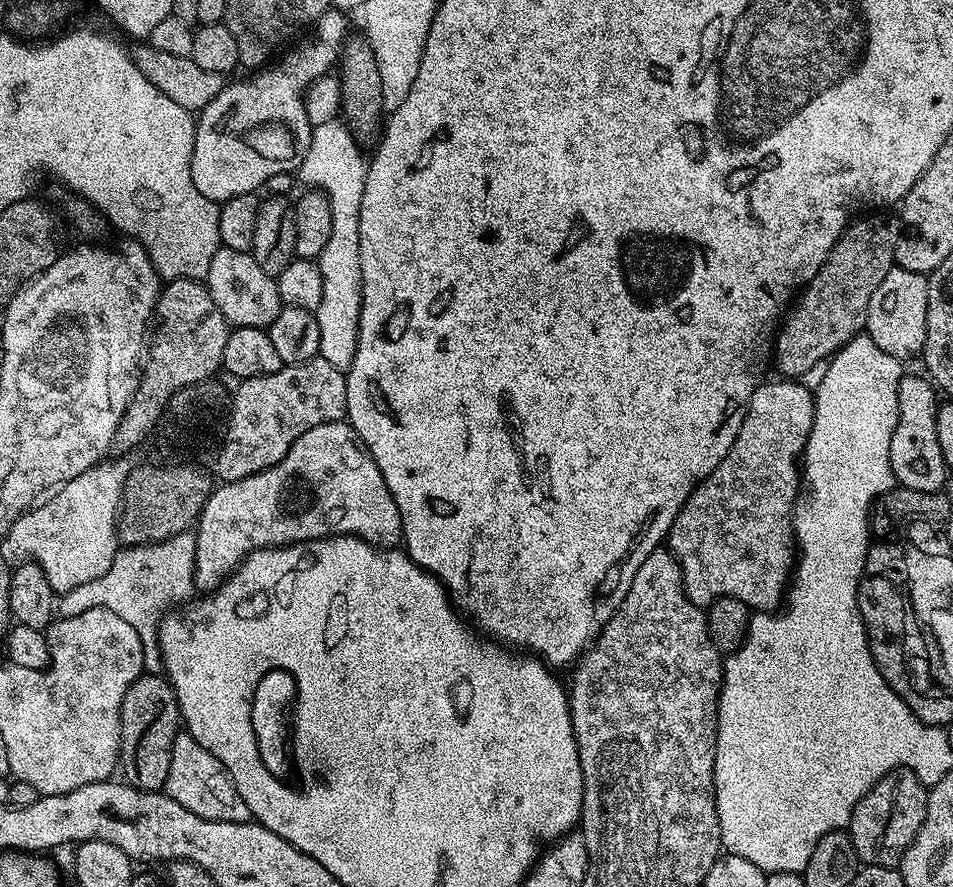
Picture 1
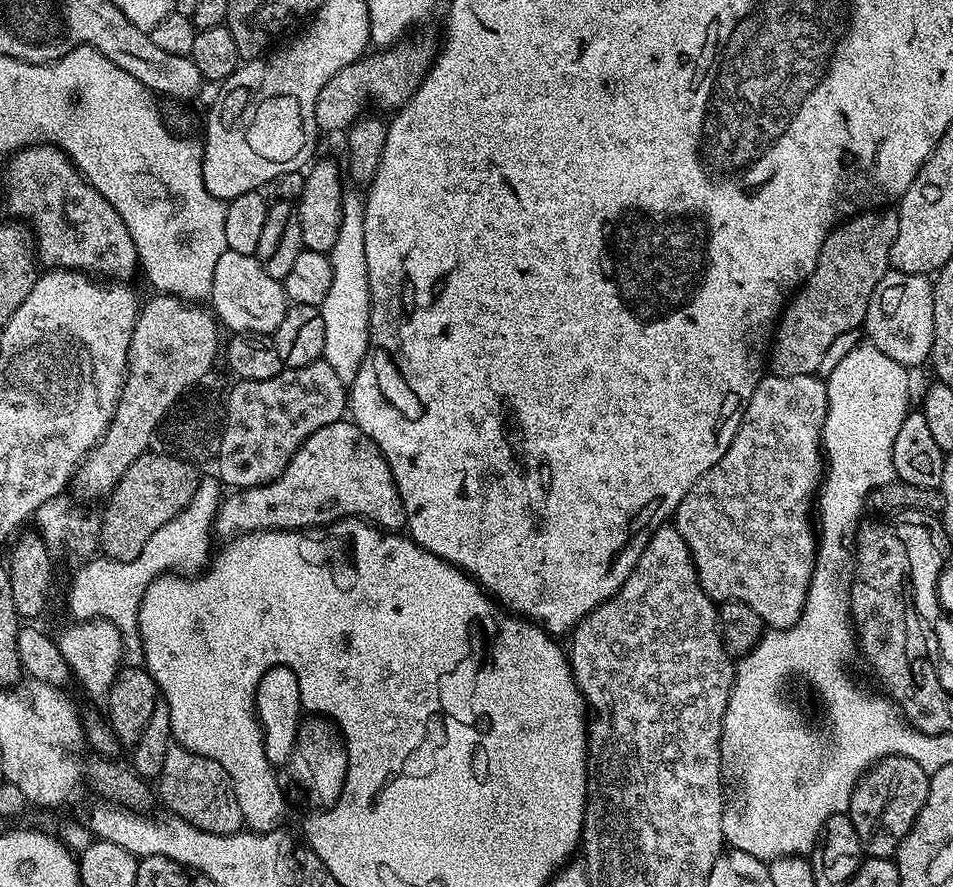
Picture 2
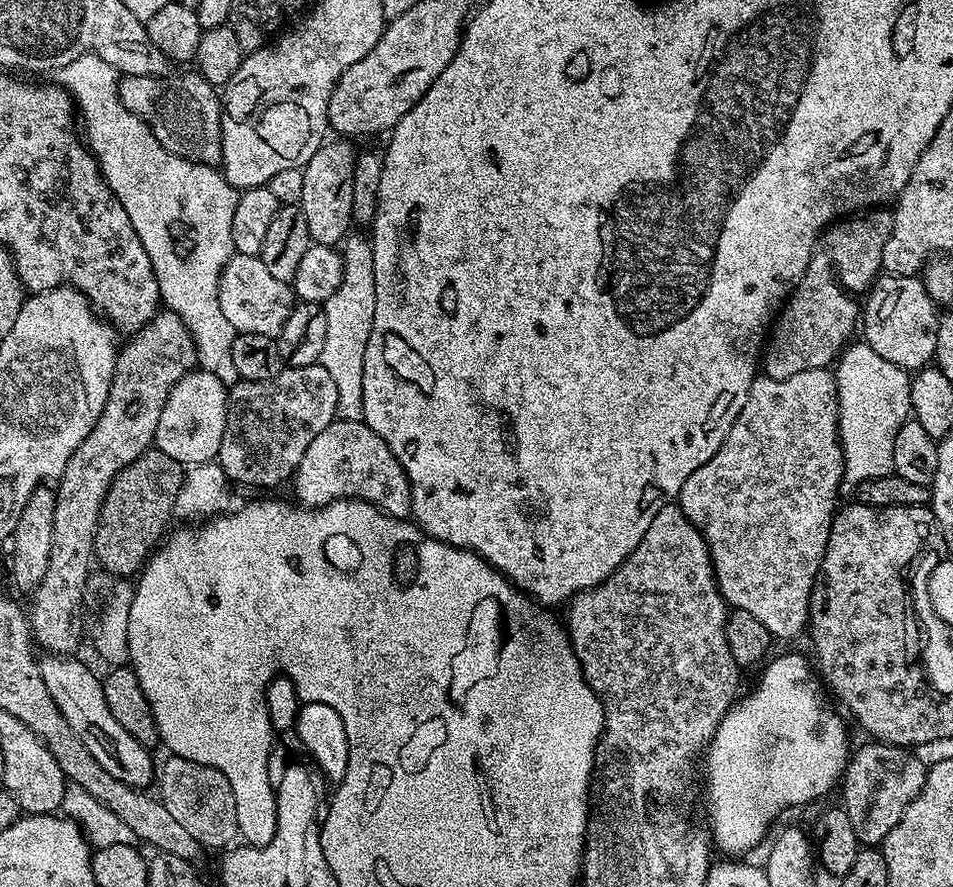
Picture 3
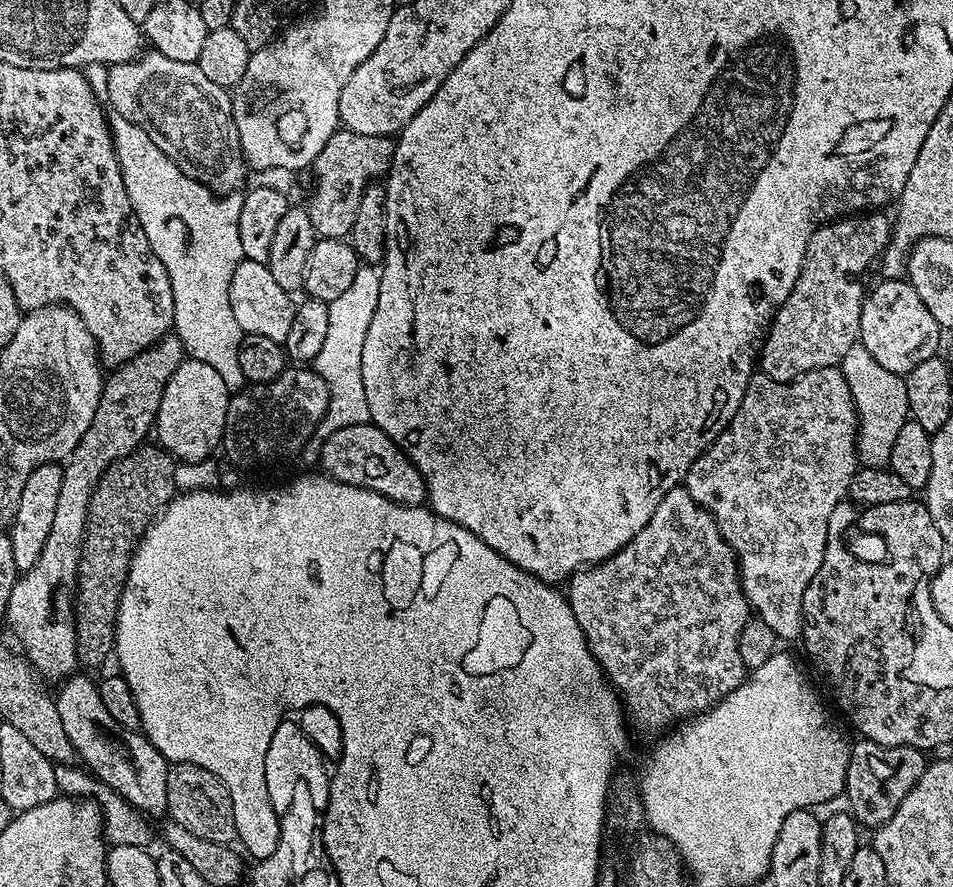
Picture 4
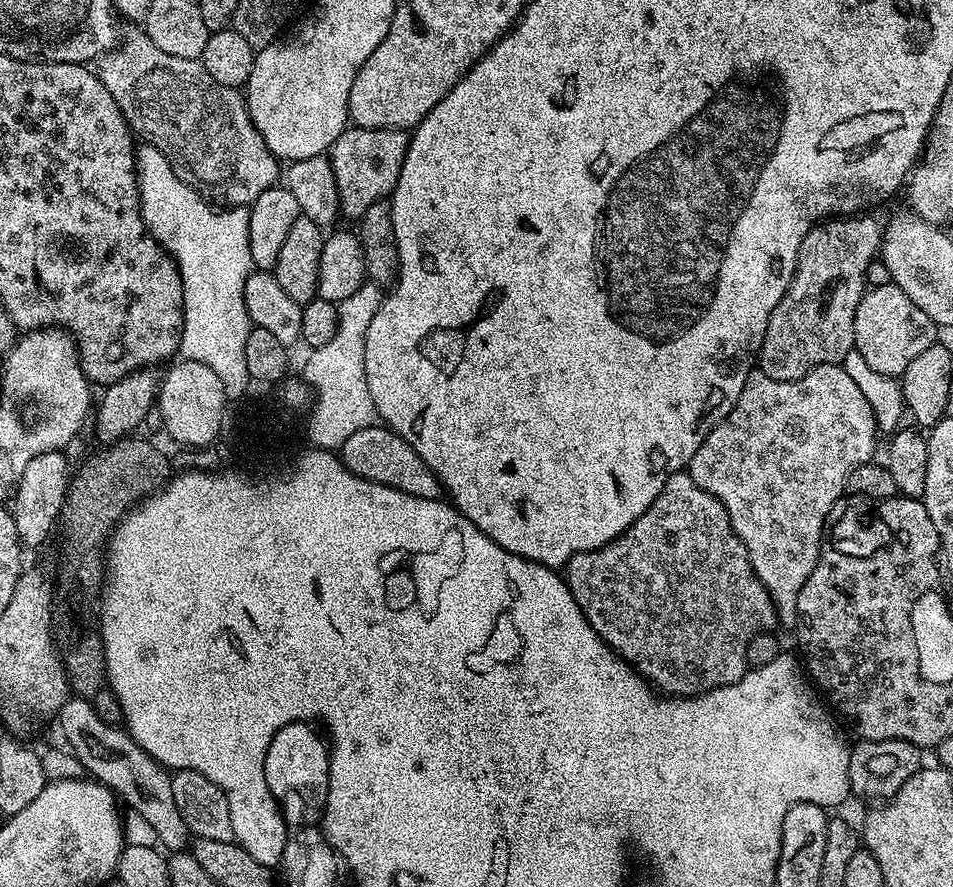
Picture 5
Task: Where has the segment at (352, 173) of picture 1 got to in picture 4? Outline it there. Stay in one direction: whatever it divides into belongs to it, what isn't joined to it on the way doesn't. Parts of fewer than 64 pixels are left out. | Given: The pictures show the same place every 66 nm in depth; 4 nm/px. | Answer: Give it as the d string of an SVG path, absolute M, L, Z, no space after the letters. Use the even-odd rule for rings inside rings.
M361 263L350 290L328 304L330 327L326 330L326 343L315 358L316 373L330 386L330 406L316 427L316 436L323 438L342 430L344 426L358 426L370 421L370 406L366 402L366 386L362 386L362 342L378 306L380 269L375 264Z

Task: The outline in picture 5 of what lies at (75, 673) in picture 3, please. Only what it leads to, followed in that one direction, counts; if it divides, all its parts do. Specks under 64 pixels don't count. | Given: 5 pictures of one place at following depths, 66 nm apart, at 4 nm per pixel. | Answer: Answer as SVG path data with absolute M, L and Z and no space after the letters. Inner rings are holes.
M68 699L60 708L59 720L63 743L81 760L85 773L105 784L123 803L125 800L129 809L142 814L154 826L159 843L169 853L181 851L189 843L190 833L178 806L174 806L169 769L150 758L150 754L146 754L123 727L104 721L91 699Z

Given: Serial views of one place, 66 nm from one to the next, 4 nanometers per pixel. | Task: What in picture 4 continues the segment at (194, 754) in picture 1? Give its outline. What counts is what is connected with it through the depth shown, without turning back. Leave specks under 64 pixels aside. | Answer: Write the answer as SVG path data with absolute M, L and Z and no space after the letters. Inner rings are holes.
M172 764L168 770L166 796L171 823L190 830L190 834L198 834L198 838L207 838L209 842L232 844L236 840L230 790L226 790L222 778L210 774L210 770L202 770L202 766L193 764Z

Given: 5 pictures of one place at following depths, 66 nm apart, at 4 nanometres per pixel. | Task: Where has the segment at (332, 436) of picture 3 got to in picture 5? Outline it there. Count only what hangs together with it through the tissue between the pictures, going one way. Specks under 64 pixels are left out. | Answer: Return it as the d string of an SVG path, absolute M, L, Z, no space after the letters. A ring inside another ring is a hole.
M387 426L363 428L350 434L350 438L346 438L346 442L338 449L338 455L344 461L344 466L355 476L390 486L394 490L402 490L418 498L441 499L442 489L436 475L429 470L426 462L422 462L422 458L418 458L416 451L406 441Z

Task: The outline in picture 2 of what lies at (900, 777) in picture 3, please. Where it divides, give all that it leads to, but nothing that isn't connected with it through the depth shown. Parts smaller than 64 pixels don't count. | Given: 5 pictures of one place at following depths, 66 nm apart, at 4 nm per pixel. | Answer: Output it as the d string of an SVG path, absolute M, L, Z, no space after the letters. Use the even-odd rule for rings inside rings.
M887 756L873 764L856 784L846 815L858 830L858 842L862 842L865 857L887 860L895 857L900 839L912 829L926 802L930 774L905 756Z

